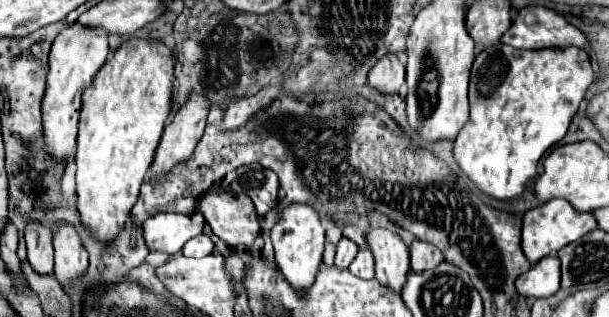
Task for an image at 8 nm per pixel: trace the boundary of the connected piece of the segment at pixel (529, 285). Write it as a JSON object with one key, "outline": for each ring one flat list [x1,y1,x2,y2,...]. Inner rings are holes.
{"outline":[[546,256,526,274,516,278,516,290,524,298,548,298,560,290,560,260]]}

